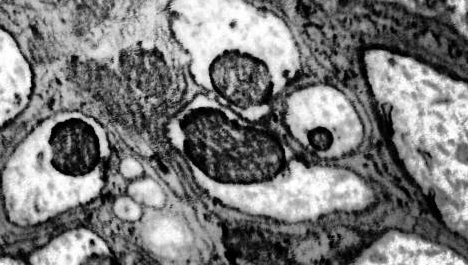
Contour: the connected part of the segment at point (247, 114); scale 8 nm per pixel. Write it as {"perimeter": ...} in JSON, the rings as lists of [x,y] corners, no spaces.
{"perimeter":[[[217,97],[221,105],[227,105],[229,109],[233,109],[237,115],[241,115],[247,121],[265,121],[269,115],[263,115],[263,105],[259,107],[251,107],[251,109],[239,109],[239,105],[231,105],[231,101],[223,101],[223,97]]]}

